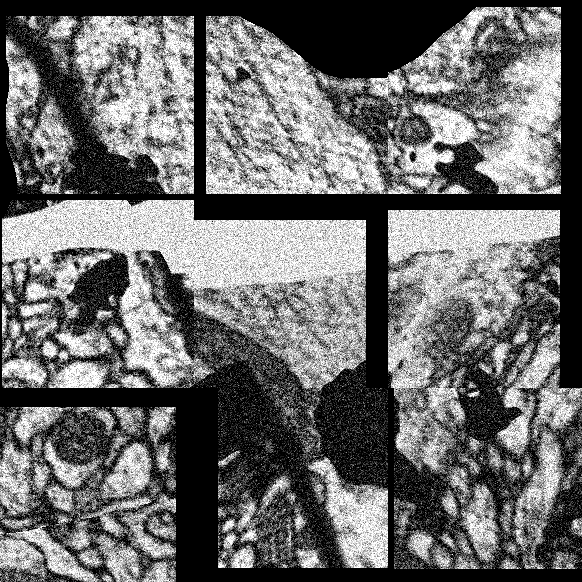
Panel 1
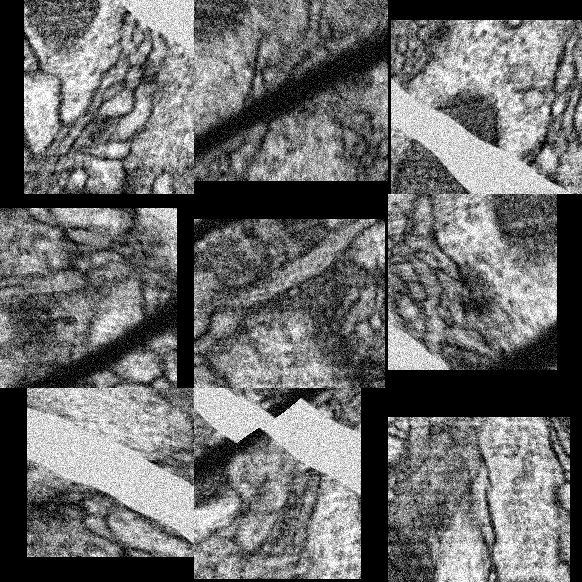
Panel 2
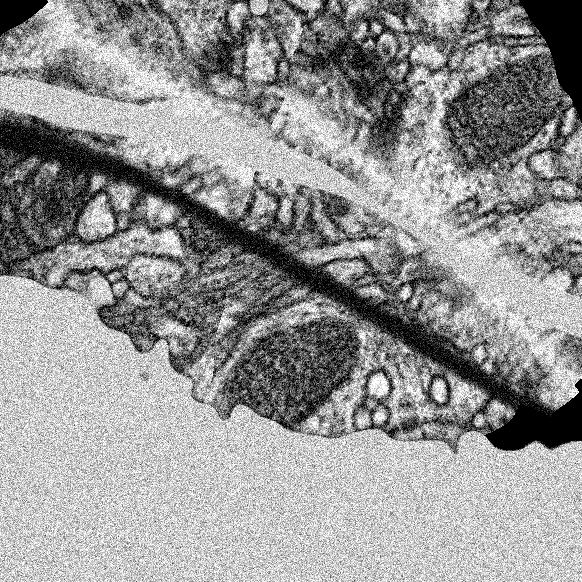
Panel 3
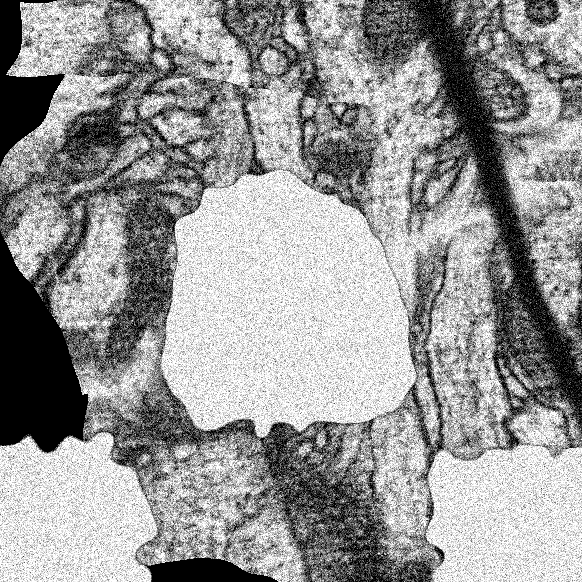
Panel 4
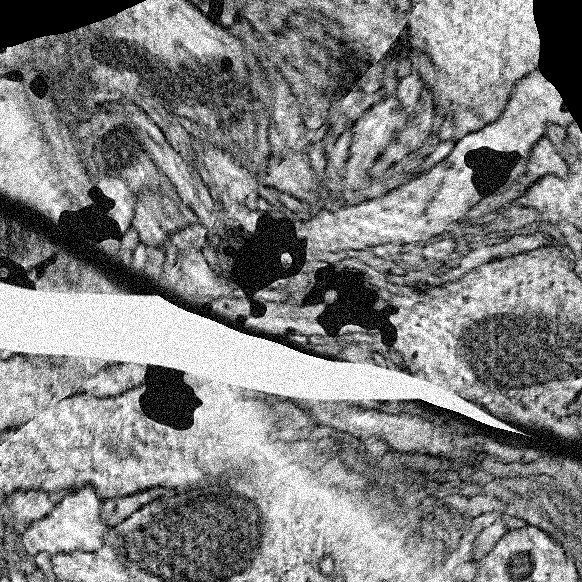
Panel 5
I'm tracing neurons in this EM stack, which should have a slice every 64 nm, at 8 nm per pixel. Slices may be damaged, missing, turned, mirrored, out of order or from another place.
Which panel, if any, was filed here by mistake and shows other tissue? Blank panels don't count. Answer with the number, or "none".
1

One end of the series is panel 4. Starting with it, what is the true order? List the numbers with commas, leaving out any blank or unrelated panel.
4, 5, 2, 3

